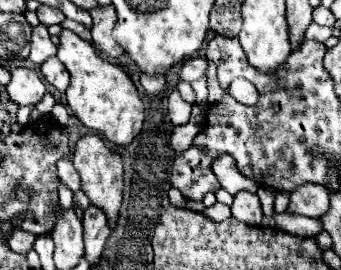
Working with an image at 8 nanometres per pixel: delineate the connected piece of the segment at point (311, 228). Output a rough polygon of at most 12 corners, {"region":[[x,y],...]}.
{"region":[[276,215],[278,229],[300,237],[322,231],[320,219],[304,215]]}

